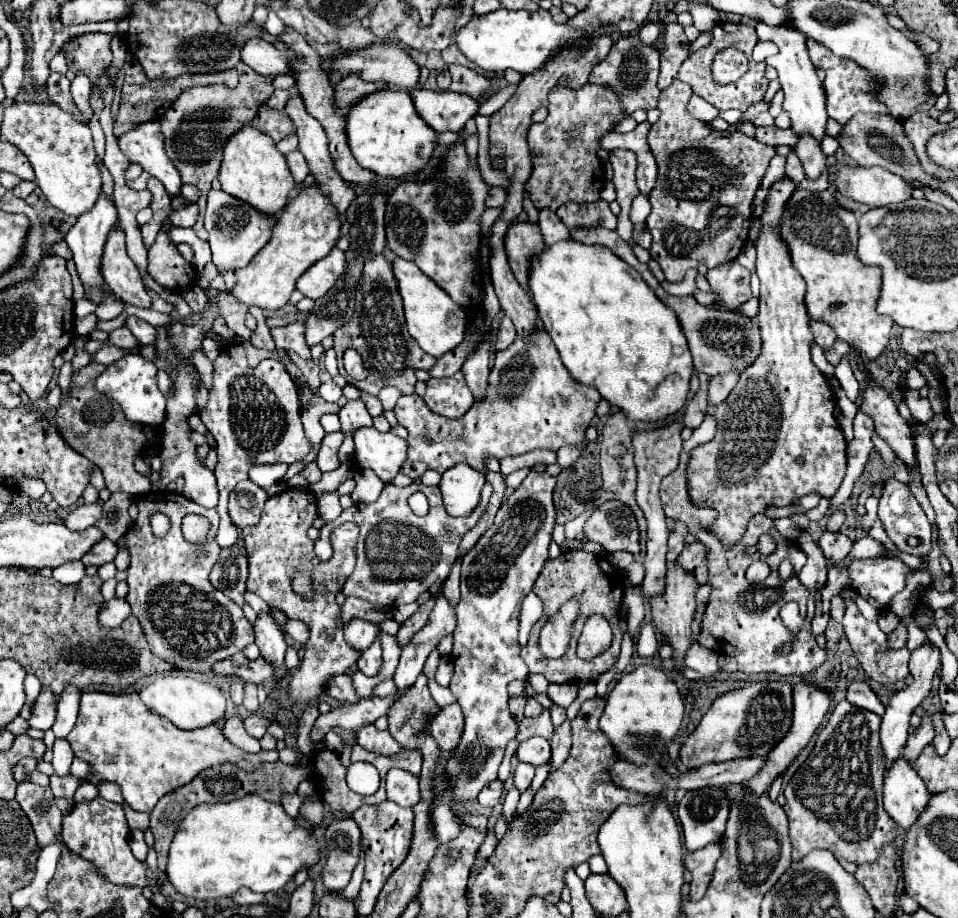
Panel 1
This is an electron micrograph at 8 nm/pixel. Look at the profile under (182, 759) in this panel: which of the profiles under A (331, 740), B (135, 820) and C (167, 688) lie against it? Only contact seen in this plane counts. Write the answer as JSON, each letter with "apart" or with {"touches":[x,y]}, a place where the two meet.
{"A":"apart","B":{"touches":[135,809]},"C":{"touches":[167,718]}}

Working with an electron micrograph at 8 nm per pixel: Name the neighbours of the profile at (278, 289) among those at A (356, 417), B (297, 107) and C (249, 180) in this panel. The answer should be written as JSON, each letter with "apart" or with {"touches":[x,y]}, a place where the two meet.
{"A":"apart","B":{"touches":[328,199]},"C":{"touches":[287,202]}}

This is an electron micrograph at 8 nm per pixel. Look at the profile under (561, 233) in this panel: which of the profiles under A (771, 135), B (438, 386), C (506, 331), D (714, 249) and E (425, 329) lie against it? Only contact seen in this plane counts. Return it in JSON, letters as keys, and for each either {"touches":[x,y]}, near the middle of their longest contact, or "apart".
{"A":"apart","B":"apart","C":"apart","D":"apart","E":"apart"}

